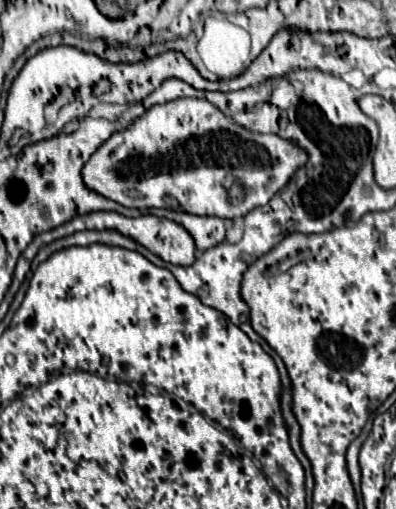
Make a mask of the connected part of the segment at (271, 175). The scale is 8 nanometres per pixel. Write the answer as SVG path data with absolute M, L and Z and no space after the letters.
M184 97L154 105L128 129L116 131L90 155L90 161L86 161L82 167L82 181L90 191L124 207L164 207L172 211L188 211L194 215L218 215L224 219L236 219L244 217L254 207L266 205L290 181L290 177L302 165L306 165L306 161L308 153L296 143L286 141L274 133L252 133L228 119L210 101Z

